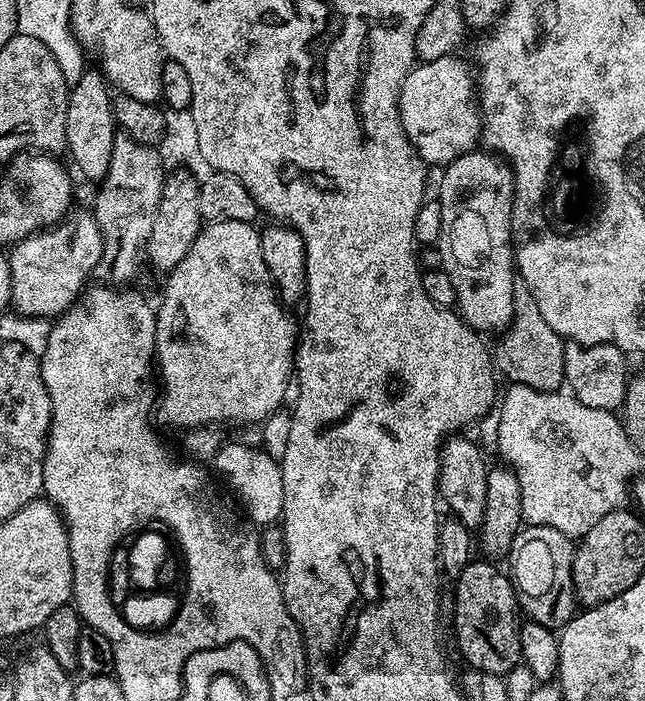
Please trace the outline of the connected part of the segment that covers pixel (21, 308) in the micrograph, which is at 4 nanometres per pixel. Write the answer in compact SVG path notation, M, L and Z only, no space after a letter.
M69 211L51 228L35 232L11 249L8 265L12 271L11 307L21 316L56 318L74 304L89 283L102 258L104 243L91 211Z

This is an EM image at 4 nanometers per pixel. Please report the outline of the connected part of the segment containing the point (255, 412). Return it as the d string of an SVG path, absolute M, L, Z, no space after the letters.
M214 220L205 223L201 227L198 238L186 250L186 258L178 262L172 271L167 273L168 285L164 288L164 297L158 303L156 313L156 354L155 363L158 365L158 380L164 383L164 392L158 396L158 412L160 408L160 420L164 424L173 424L181 430L206 428L209 426L223 426L222 424L256 424L268 419L272 413L284 404L284 391L288 388L288 380L294 376L294 361L298 347L298 324L284 313L281 297L273 285L270 270L263 260L262 246L260 245L259 231L252 229L249 222L226 222L225 220Z

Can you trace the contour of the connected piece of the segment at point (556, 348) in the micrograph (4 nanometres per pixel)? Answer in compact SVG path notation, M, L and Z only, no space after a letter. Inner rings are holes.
M524 312L520 320L512 323L494 344L494 368L505 381L530 386L539 392L557 391L565 383L564 345L565 341L536 312ZM504 375L504 376L503 376Z

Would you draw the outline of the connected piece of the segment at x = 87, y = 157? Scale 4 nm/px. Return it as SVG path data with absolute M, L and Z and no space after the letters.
M85 70L78 84L71 88L68 94L66 152L67 155L72 155L72 160L76 163L75 171L80 171L86 179L93 182L106 178L110 170L112 147L118 142L118 125L112 114L113 103L114 96L110 85L105 80L104 73L99 70Z

